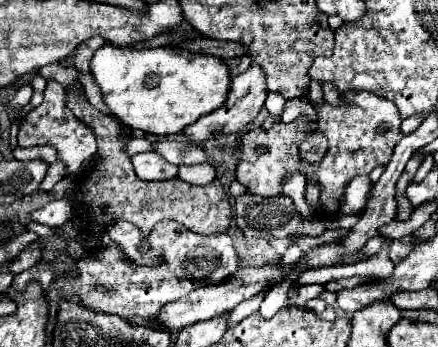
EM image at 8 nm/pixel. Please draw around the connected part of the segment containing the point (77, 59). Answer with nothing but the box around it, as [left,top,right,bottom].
[59,36,105,74]

